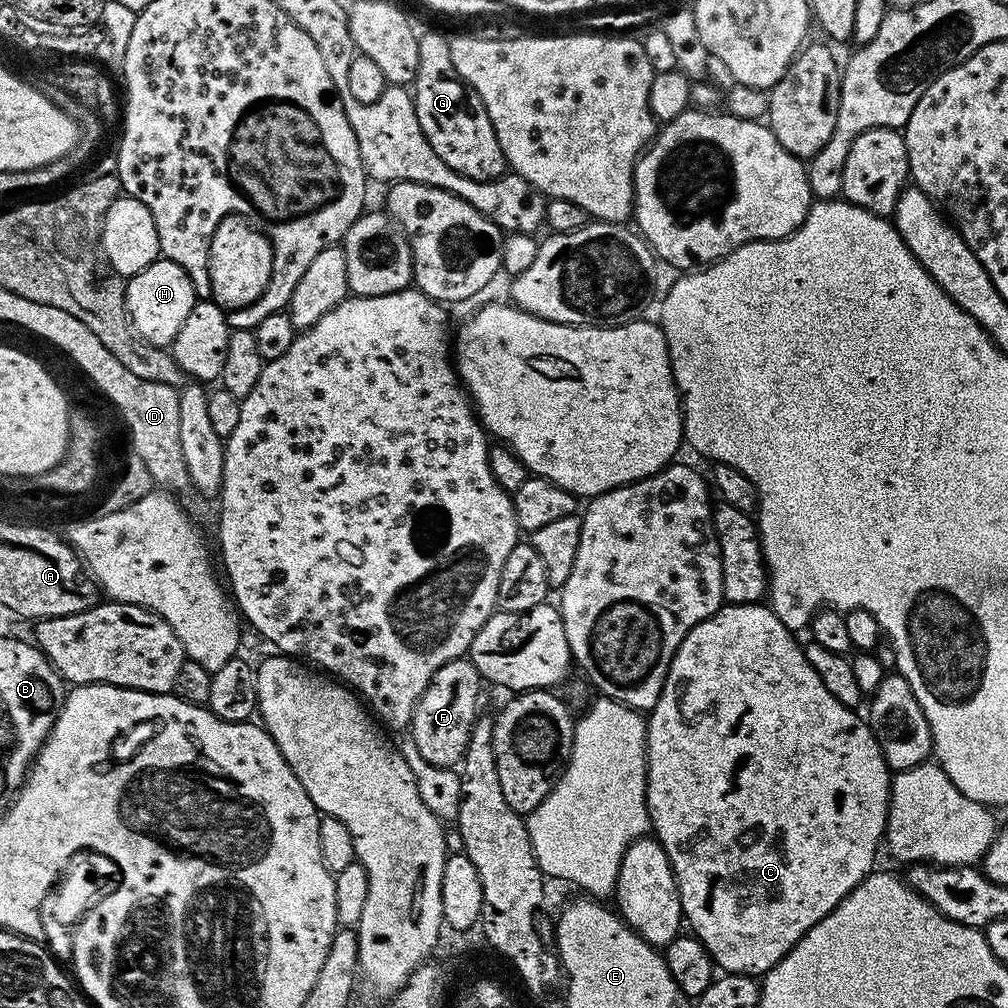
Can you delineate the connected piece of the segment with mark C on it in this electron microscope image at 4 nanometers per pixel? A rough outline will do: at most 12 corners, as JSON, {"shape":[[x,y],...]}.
{"shape":[[763,603],[682,638],[648,819],[763,977],[873,871],[890,769]]}

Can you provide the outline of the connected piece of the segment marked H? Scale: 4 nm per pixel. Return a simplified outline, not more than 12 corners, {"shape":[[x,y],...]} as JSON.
{"shape":[[157,258],[124,293],[137,336],[171,345],[198,299],[186,270]]}

